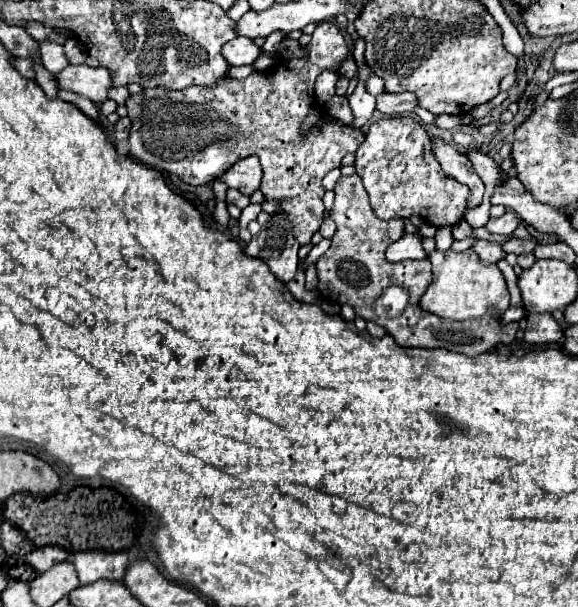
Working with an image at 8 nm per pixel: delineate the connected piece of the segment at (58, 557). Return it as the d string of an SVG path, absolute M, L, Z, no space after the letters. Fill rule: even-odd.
M47 545L47 547L35 549L33 553L29 553L29 555L27 555L27 561L29 561L39 573L43 573L43 571L51 569L53 565L63 563L67 557L69 557L69 553L67 553L65 549L59 549L59 547L55 547L55 545Z

